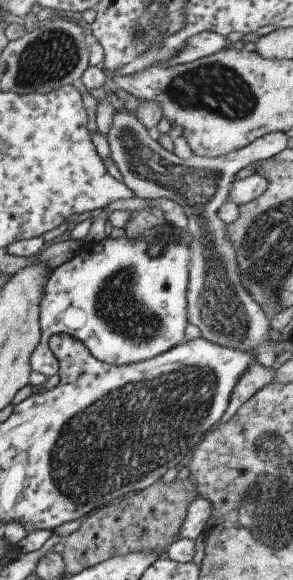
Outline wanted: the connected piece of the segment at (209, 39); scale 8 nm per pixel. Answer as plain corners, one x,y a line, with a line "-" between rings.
204,31
188,37
187,41
183,42
183,45
171,59
164,61
163,64
158,64
156,67
172,68
174,65
183,65
184,63
214,54
229,44
231,43
226,43
226,38
223,35

